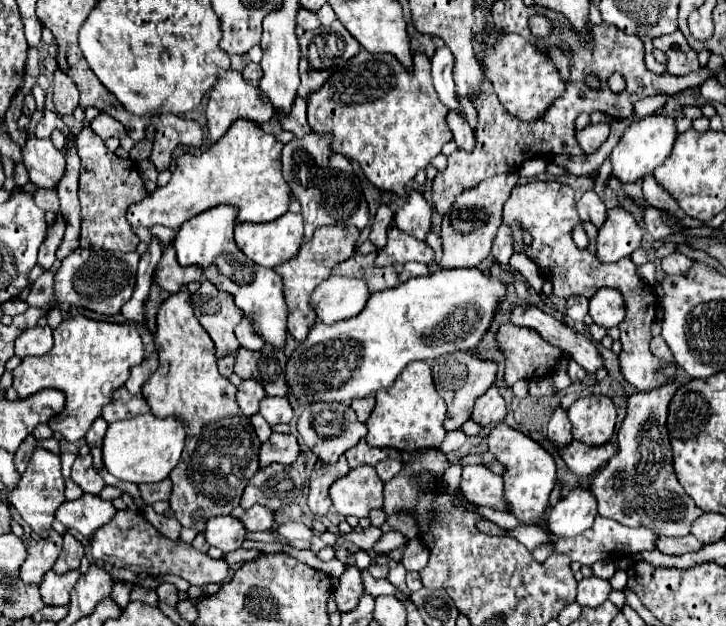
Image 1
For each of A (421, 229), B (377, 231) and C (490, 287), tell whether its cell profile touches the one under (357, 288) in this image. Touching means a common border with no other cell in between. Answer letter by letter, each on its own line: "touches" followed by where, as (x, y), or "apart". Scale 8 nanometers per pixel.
A: apart
B: apart
C: touches (345, 318)

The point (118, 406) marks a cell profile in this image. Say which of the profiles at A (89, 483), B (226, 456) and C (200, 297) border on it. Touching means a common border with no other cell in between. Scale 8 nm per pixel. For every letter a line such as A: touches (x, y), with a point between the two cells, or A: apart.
A: apart
B: touches (146, 401)
C: apart

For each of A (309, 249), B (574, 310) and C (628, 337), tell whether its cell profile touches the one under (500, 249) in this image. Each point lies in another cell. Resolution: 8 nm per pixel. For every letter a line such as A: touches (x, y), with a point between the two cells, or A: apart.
A: apart
B: apart
C: touches (512, 234)

